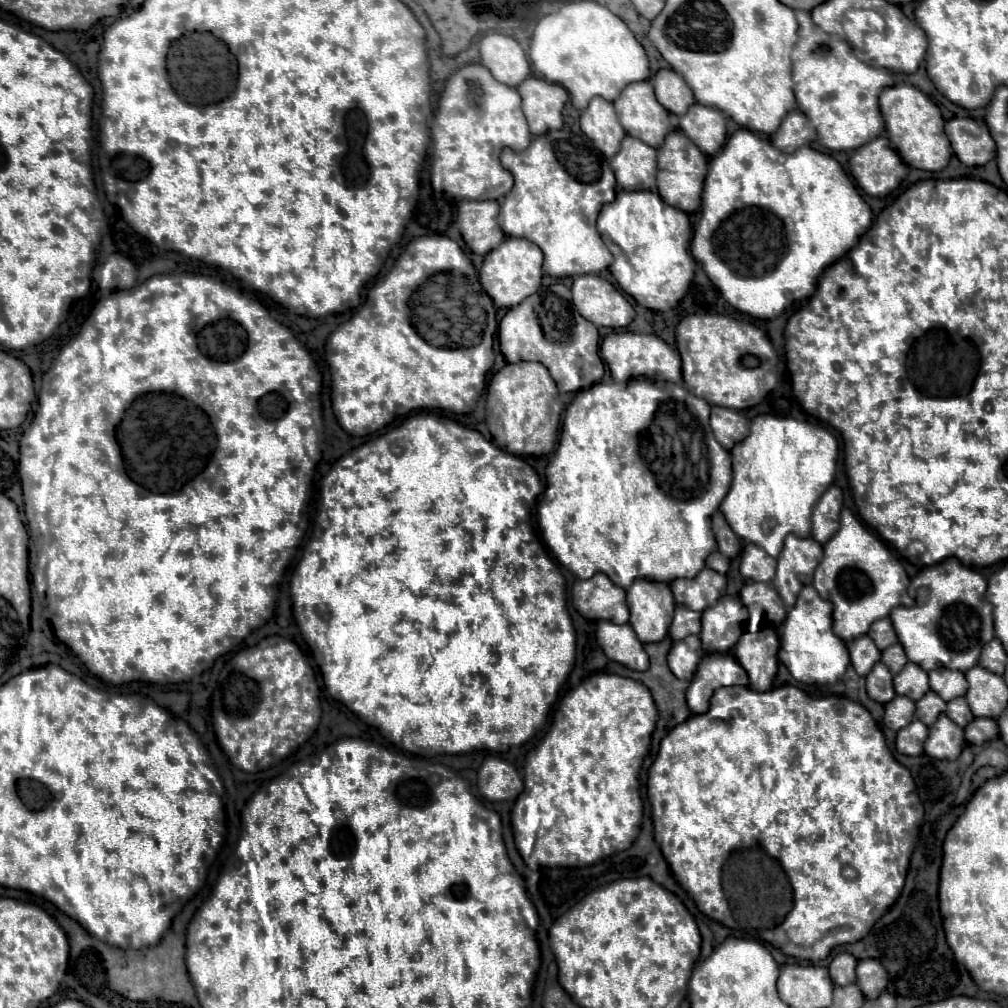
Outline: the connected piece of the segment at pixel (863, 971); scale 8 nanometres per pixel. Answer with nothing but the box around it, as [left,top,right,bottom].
[857,959,889,999]

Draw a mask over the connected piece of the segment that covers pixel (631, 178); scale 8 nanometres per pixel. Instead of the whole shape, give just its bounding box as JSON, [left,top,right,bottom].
[611,135,657,191]

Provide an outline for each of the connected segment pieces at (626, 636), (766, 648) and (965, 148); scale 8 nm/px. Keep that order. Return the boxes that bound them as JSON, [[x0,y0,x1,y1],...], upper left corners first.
[[597,621,649,671],[735,629,779,691],[945,117,995,167]]

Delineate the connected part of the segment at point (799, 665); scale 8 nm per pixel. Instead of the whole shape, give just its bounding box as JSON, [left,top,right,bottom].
[779,585,849,685]

